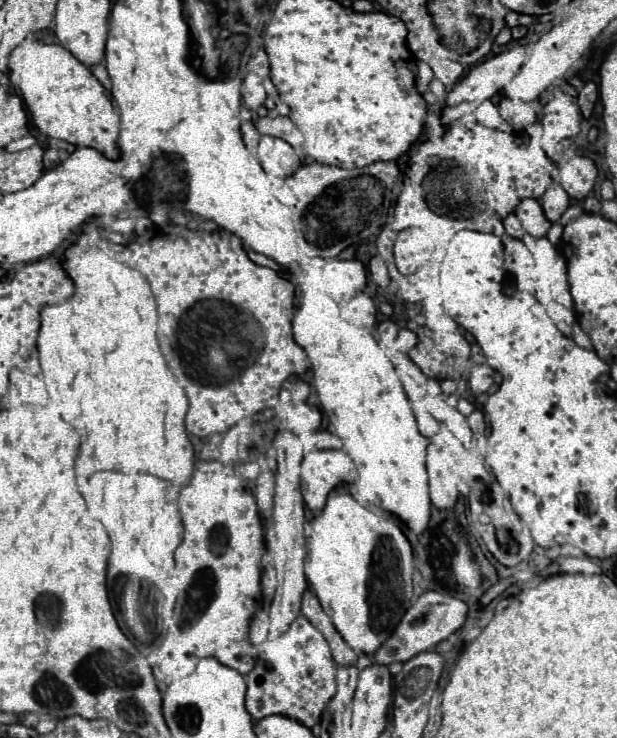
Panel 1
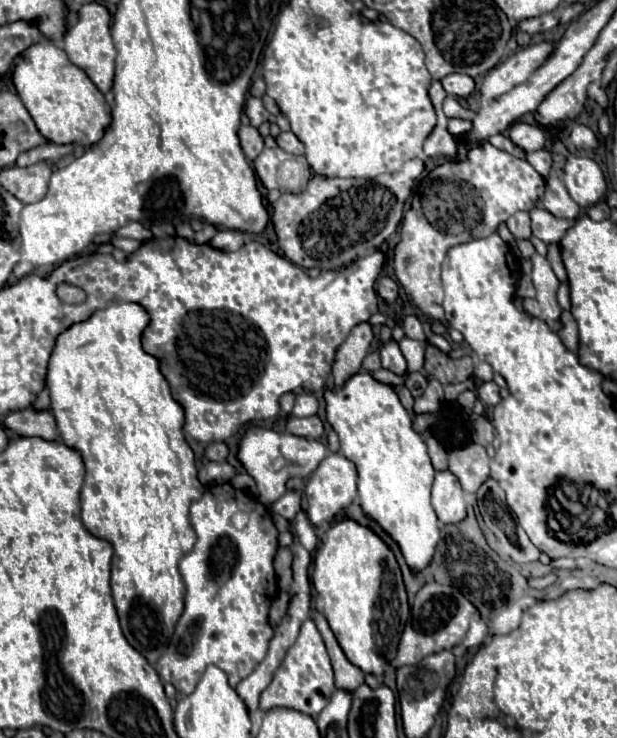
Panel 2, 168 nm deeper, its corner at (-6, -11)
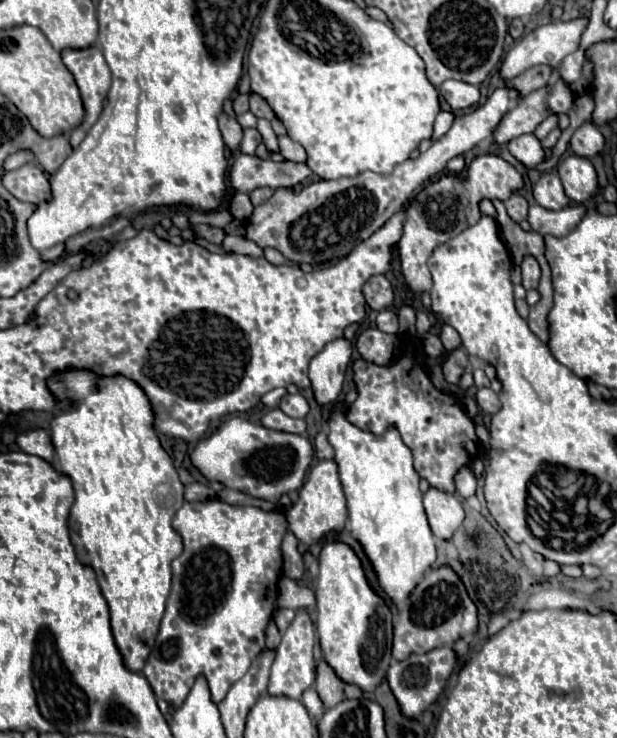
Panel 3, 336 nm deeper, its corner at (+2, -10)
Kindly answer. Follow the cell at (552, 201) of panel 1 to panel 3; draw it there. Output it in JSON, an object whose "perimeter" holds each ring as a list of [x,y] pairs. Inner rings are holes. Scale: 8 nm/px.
{"perimeter":[[[553,172],[541,174],[541,178],[533,186],[533,196],[547,210],[561,210],[569,206],[569,198],[561,186],[561,180]]]}

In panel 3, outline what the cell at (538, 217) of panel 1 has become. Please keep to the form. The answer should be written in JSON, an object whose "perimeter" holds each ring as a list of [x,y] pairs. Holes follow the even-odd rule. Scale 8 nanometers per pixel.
{"perimeter":[[[533,204],[529,208],[529,224],[531,230],[539,232],[541,236],[551,234],[551,236],[565,236],[569,232],[575,230],[577,222],[581,222],[581,218],[585,216],[587,208],[585,206],[567,206],[565,210],[545,210],[539,204]]]}

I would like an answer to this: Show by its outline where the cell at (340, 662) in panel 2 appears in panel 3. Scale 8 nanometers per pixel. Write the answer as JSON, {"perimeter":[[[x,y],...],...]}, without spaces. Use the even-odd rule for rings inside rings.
{"perimeter":[[[321,660],[317,666],[315,688],[317,688],[317,694],[325,708],[333,708],[333,706],[337,706],[337,702],[343,702],[345,698],[361,698],[363,696],[363,692],[357,686],[341,682],[337,678],[337,674],[327,666],[325,660]]]}

